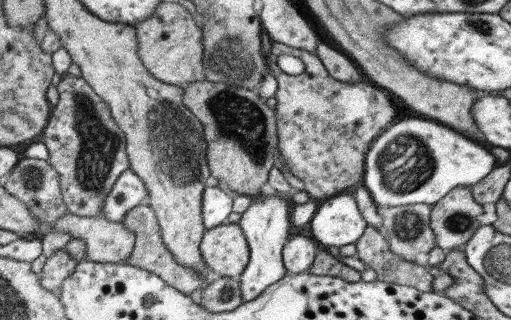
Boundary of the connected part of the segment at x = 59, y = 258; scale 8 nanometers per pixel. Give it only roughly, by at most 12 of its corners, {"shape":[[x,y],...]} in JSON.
{"shape":[[58,249],[47,257],[39,274],[47,291],[58,293],[78,261]]}

